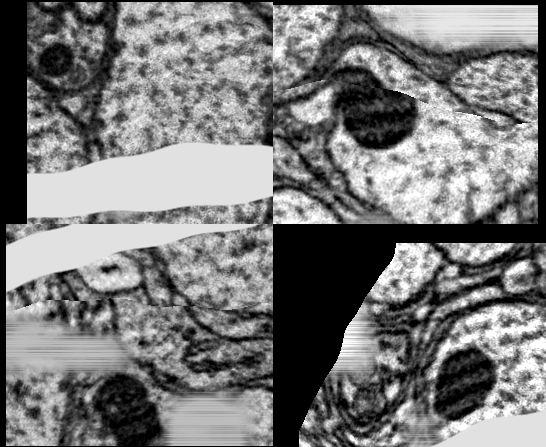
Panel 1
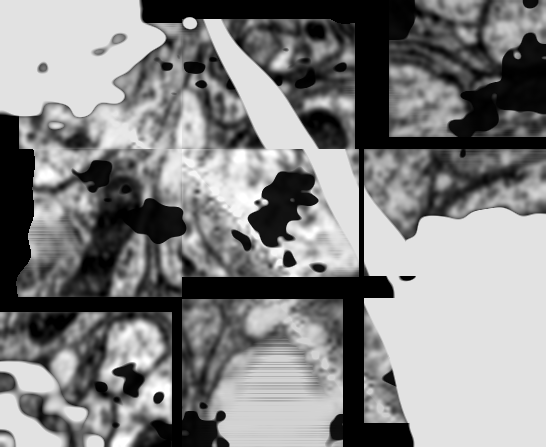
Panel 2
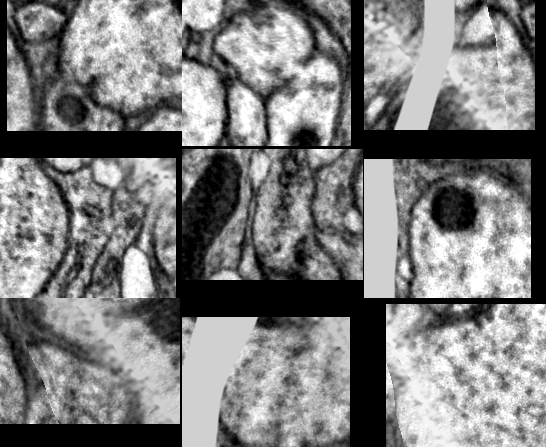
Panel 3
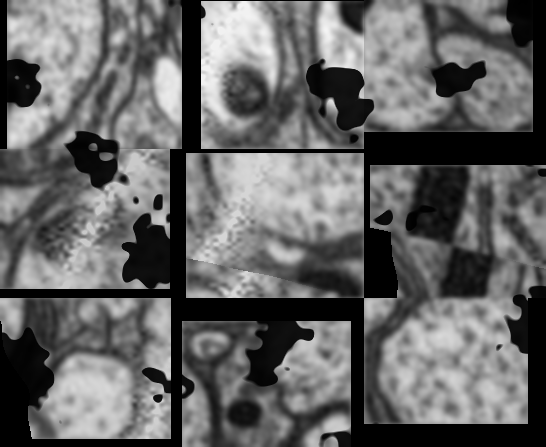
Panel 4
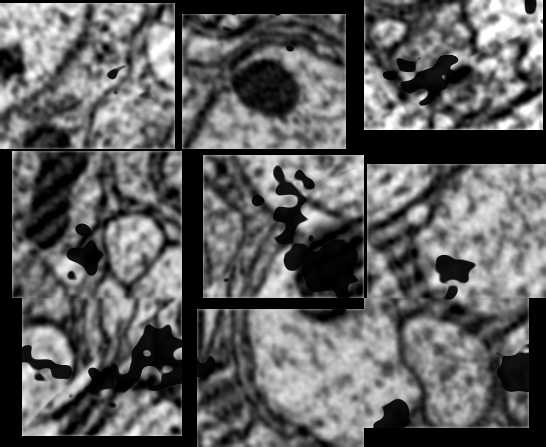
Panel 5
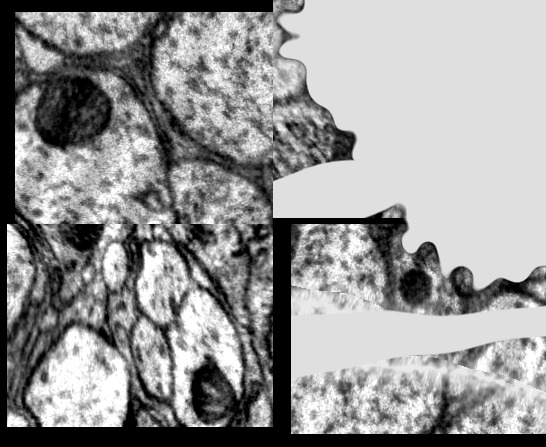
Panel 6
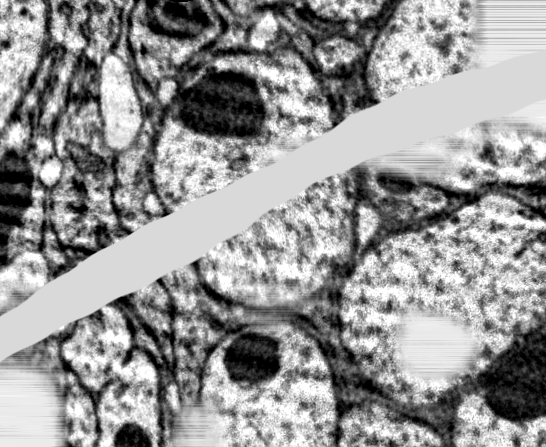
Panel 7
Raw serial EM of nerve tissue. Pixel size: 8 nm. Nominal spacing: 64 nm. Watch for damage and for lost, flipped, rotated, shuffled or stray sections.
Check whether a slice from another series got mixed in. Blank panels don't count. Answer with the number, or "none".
none

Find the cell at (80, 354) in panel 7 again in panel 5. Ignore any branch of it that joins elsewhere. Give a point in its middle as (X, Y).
(135, 242)

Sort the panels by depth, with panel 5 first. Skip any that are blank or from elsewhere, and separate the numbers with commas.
5, 2, 1, 6, 4, 7, 3

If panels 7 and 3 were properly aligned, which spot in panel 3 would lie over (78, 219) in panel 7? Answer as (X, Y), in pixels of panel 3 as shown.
(279, 229)

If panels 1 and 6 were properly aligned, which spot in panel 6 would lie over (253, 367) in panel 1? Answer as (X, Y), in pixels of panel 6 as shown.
(200, 236)

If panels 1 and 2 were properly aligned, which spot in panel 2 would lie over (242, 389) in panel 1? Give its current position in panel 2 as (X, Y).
(152, 326)

